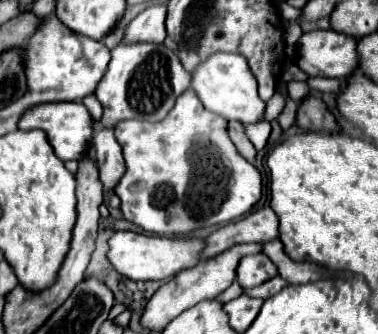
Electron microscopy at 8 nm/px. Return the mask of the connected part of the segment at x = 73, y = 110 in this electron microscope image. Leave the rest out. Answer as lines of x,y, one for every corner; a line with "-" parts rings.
60,103
60,105
36,105
36,109
28,109
28,113
24,113
24,117
20,119
18,127
20,129
44,129
54,153
62,161
70,161
70,159
80,161
88,153
92,125
94,121
82,103

